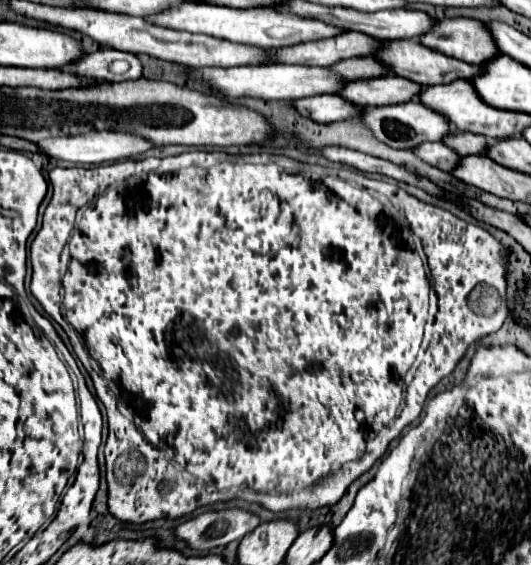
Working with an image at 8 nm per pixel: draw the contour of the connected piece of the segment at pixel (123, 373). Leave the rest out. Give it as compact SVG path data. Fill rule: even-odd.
M192 151L192 152L186 152L186 153L182 153L182 155L176 155L176 157L166 157L166 159L154 159L154 157L150 157L150 159L143 159L143 160L132 160L132 159L127 159L127 160L123 160L123 161L118 161L118 162L117 162L117 163L111 163L111 164L102 164L102 165L100 165L100 166L97 166L97 167L92 167L92 169L84 169L84 167L70 167L70 169L62 169L62 167L54 167L54 169L52 169L52 171L50 171L50 173L48 173L48 177L50 177L50 183L52 183L52 187L54 187L54 195L52 195L52 201L50 201L50 203L48 203L48 207L46 207L46 211L44 211L44 221L42 221L42 229L40 229L40 231L38 231L38 235L36 235L36 237L34 237L34 241L32 241L32 244L31 244L31 245L30 245L30 261L31 261L31 264L32 264L32 270L33 270L33 273L32 273L32 279L31 279L31 283L30 283L30 291L31 291L31 293L32 293L32 295L33 295L33 296L34 296L34 297L35 297L35 298L36 298L36 299L38 299L38 301L40 301L40 305L42 305L42 307L44 307L44 311L46 311L46 313L48 313L48 315L50 315L50 317L52 317L52 319L53 319L53 320L54 320L54 321L55 321L55 322L57 322L57 323L58 323L58 324L59 324L59 325L60 325L60 326L61 326L61 327L62 327L62 328L63 328L63 329L64 329L64 330L65 330L65 331L66 331L66 333L67 333L67 335L68 335L68 337L69 337L69 339L70 339L70 341L71 341L71 343L72 343L72 346L73 346L73 349L74 349L74 353L76 353L76 357L78 357L78 361L80 361L80 363L82 363L82 365L84 365L84 369L86 369L86 371L88 371L88 375L90 375L90 377L92 377L92 383L94 383L94 389L96 389L96 397L98 397L98 399L100 399L100 401L102 401L102 403L104 403L104 407L106 407L106 417L108 417L108 427L110 427L110 433L108 433L108 441L106 441L106 447L104 447L104 455L106 455L106 481L108 481L108 511L110 511L110 513L112 513L112 515L114 515L114 517L116 517L116 519L120 519L120 521L122 521L122 523L136 523L136 525L142 525L142 523L146 523L146 521L156 521L156 519L180 519L180 517L184 517L184 515L188 515L188 513L192 513L192 511L194 511L194 509L198 509L198 507L204 507L204 505L212 505L212 503L220 503L220 501L232 501L232 499L244 499L244 501L248 501L248 503L258 503L258 505L260 505L260 507L264 507L264 509L268 509L268 511L272 511L272 513L284 513L284 511L292 511L292 509L296 509L296 511L316 511L316 509L320 509L320 507L330 507L330 505L334 505L334 503L338 503L338 501L340 501L340 497L342 497L342 495L344 495L344 491L346 491L346 489L348 489L348 485L350 485L350 483L352 483L352 481L356 481L356 479L358 479L358 477L360 477L360 475L362 475L362 473L364 473L364 471L368 471L368 469L370 469L370 467L372 467L372 465L374 465L374 463L376 463L376 461L378 461L378 459L380 459L380 457L382 457L382 455L384 455L384 453L386 453L386 449L388 449L388 443L390 443L390 441L392 441L392 439L396 439L396 437L398 437L398 435L400 435L400 431L402 431L402 429L404 429L404 427L406 427L406 425L410 425L410 423L414 423L414 421L416 421L416 419L418 419L418 415L420 415L420 413L422 413L422 405L424 405L424 401L426 401L426 395L428 395L428 391L430 391L430 389L432 389L432 387L434 387L434 385L436 385L436 383L438 383L438 381L440 381L440 379L444 379L444 377L446 377L446 375L450 375L450 373L452 373L452 371L454 371L454 367L456 367L456 365L458 365L458 361L460 361L460 359L462 359L462 355L464 355L464 353L466 353L466 349L468 349L468 345L470 345L470 343L474 343L474 341L476 341L476 337L482 337L482 335L486 335L486 333L492 333L492 331L496 331L496 329L500 329L500 325L502 325L502 323L504 323L504 319L506 319L506 315L508 315L508 309L506 309L506 275L508 275L508 259L510 259L510 255L508 255L508 251L506 251L506 249L504 249L504 247L502 247L502 243L500 243L500 241L498 241L498 239L494 239L494 237L492 237L492 235L490 235L490 233L488 233L488 231L486 231L486 229L482 229L482 227L478 227L478 225L472 225L472 223L466 223L466 221L462 221L462 219L460 219L460 217L456 217L456 215L452 215L452 213L450 213L450 211L446 211L446 209L442 209L442 207L436 207L436 205L432 205L432 204L430 204L430 203L424 203L424 201L420 201L420 199L416 199L416 197L414 197L414 196L412 196L412 195L410 195L410 194L408 194L408 193L406 193L406 191L405 191L405 190L404 190L404 189L400 189L400 187L398 187L398 185L394 185L394 183L386 183L386 181L376 181L376 179L368 179L368 177L366 177L366 175L364 175L364 174L363 174L363 173L361 173L361 172L359 172L359 171L357 171L357 170L354 170L354 169L351 169L351 168L349 168L349 169L348 169L348 168L346 168L346 167L340 167L340 169L339 169L339 168L334 168L334 167L320 167L320 165L316 165L316 167L314 167L314 165L308 165L308 163L300 163L300 161L294 161L294 159L291 159L291 158L289 158L289 157L286 157L286 156L285 156L285 155L279 155L279 156L278 156L278 155L273 155L273 154L269 154L269 153L266 153L266 152L264 152L264 153L257 153L257 154L240 154L240 155L232 155L232 154L227 154L227 153L225 153L225 152L222 152L222 151L213 151L213 152L205 152L205 151ZM82 205L88 205L88 207L86 207L86 209L84 209L84 215L82 215L82 219L80 219L80 223L78 223L78 227L76 227L76 229L78 229L78 231L76 231L76 233L74 233L74 235L72 235L72 237L71 237L71 231L72 231L72 229L73 229L73 228L74 228L74 217L76 217L76 211L78 211L78 209L80 209L80 207L82 207ZM68 245L70 245L70 263L68 263L68 271L66 271L66 275L64 275L64 274L65 274L65 271L64 271L64 270L63 270L63 269L62 269L62 265L61 265L61 253L62 253L62 250L63 250L63 247L64 247L64 246L68 246ZM414 249L415 249L415 250L417 250L417 251L418 251L418 253L419 253L419 255L420 255L420 257L422 257L422 258L421 258L421 259L422 259L422 261L423 261L423 263L424 263L424 266L425 266L425 267L426 267L426 269L427 269L427 271L428 271L428 272L427 272L427 275L428 275L428 277L429 277L429 279L430 279L430 280L431 280L431 279L432 279L432 280L433 280L433 282L432 282L432 281L428 281L428 277L426 277L426 273L424 273L424 267L422 267L422 263L420 263L420 257L418 257L418 255L414 255ZM430 282L431 282L431 284L432 284L432 287L433 287L433 289L434 289L434 291L435 291L435 293L436 293L436 295L438 295L438 313L436 313L436 315L434 315L434 319L433 319L433 321L426 321L426 315L428 315L428 291L430 291ZM62 285L64 285L64 299L62 299L62 303L64 303L64 313L62 313L62 312L61 312L61 309L58 309L58 301L60 301L60 297L61 297L61 294L60 294L60 292L62 292ZM114 395L116 395L116 397L120 397L120 399L122 399L122 403L124 403L124 405L126 405L126 407L128 407L128 409L130 409L130 411L132 411L132 415L134 415L134 423L136 423L136 425L134 425L134 423L132 423L132 421L130 421L130 419L126 419L126 417L124 417L124 415L122 415L122 413L120 413L120 411L118 411L118 405L116 405L116 397L114 397ZM380 429L384 429L384 435L380 435L380 443L376 443L376 451L366 451L366 441L368 441L368 437L366 437L366 435L372 435L372 433L374 433L374 435L372 435L372 437L376 437L376 435L378 435L378 431L380 431Z

